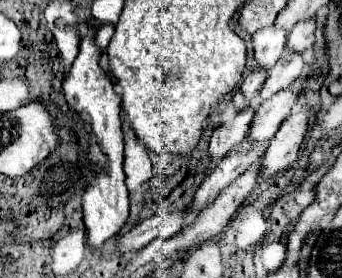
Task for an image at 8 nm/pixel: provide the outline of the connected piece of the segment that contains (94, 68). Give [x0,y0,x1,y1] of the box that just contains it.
[63,25,129,247]

